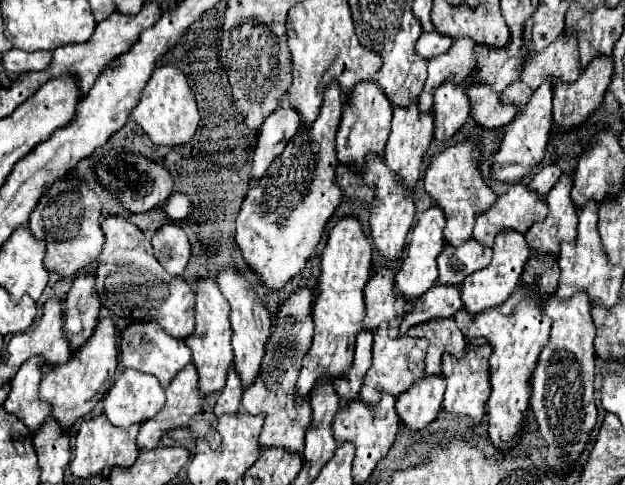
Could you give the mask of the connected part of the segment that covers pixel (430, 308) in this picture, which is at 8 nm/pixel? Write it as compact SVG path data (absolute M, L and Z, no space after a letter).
M433 286L417 302L415 310L403 318L399 334L407 334L411 326L419 326L437 318L451 318L463 306L457 286Z

